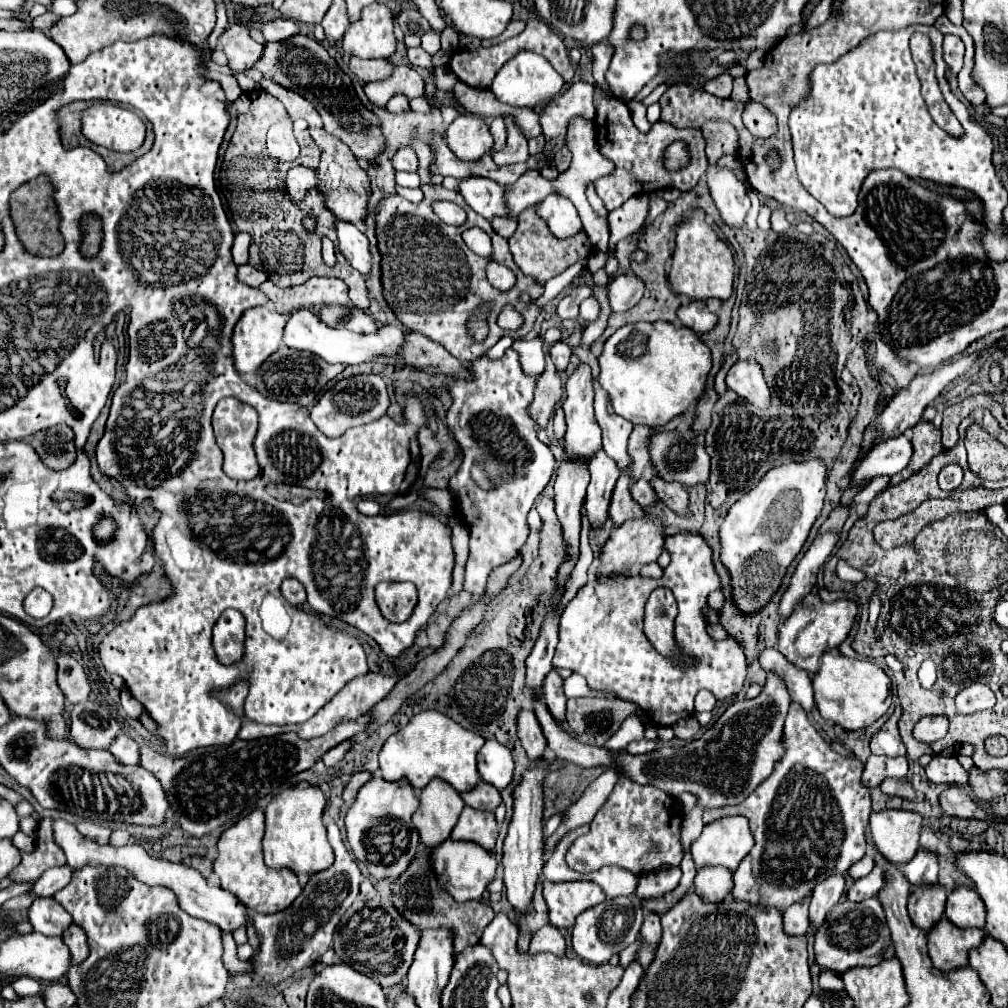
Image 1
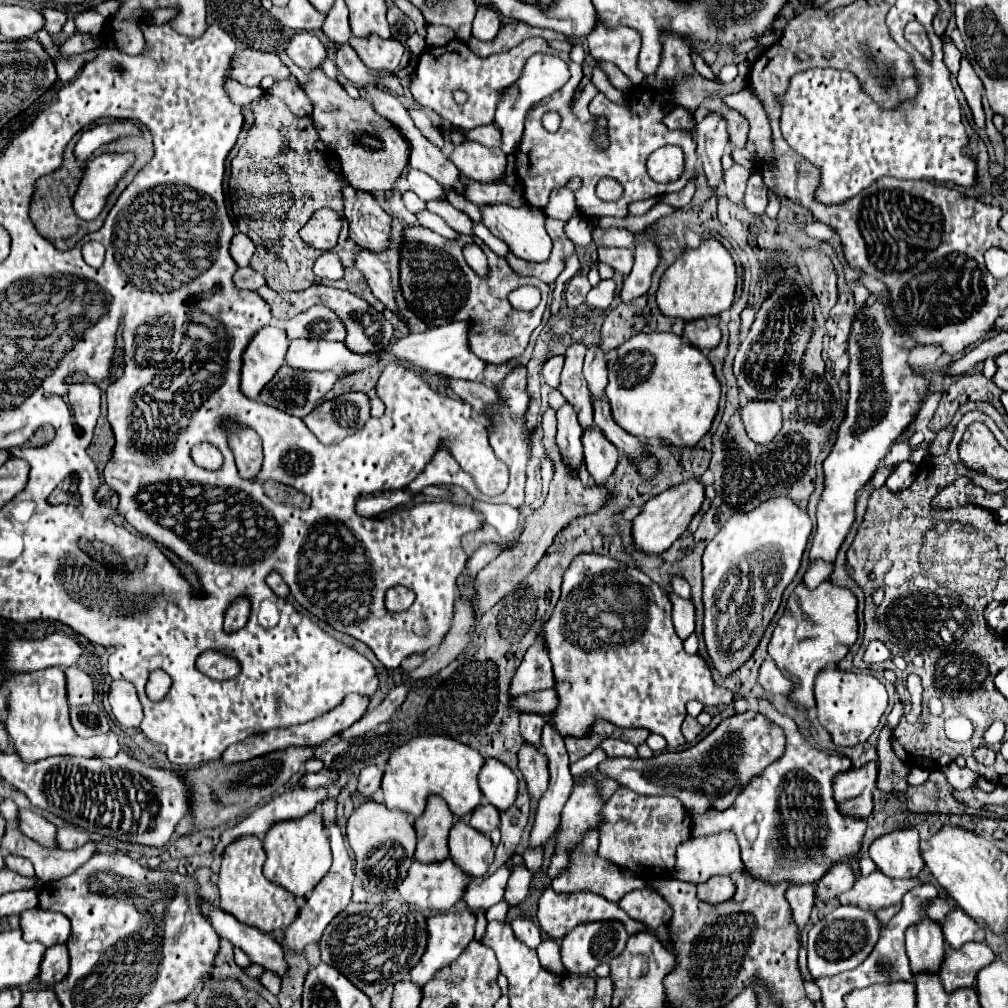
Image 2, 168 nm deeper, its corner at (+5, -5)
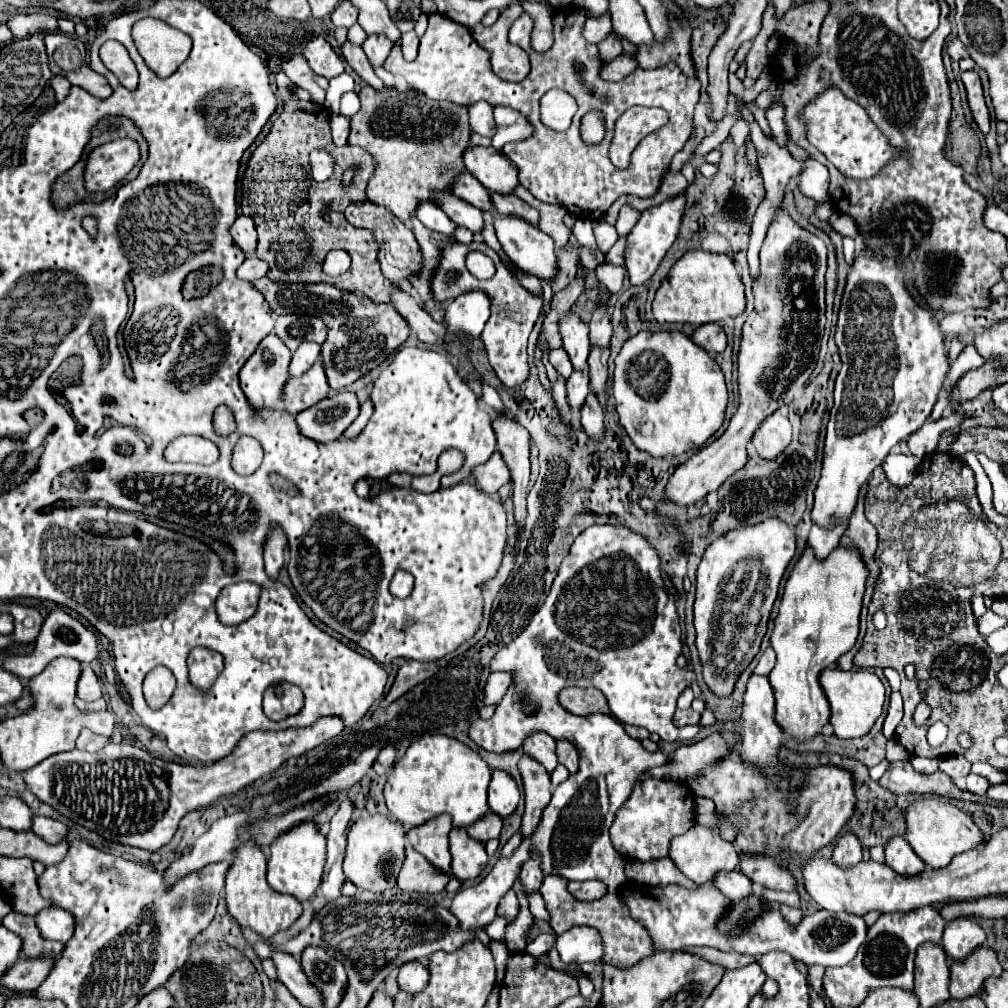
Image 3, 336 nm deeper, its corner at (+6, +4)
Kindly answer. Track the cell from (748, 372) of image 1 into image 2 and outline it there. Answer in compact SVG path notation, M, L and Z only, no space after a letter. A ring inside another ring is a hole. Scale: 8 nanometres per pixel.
M745 402L745 406L741 408L741 418L745 424L745 432L759 446L771 444L779 434L783 422L781 408L777 402L765 402L765 404Z

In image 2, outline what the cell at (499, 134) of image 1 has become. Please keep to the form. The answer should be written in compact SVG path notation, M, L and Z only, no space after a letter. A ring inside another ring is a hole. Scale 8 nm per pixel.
M483 124L483 126L477 126L473 130L467 130L463 132L467 136L467 140L477 140L479 144L487 146L487 148L499 148L501 144L501 130L497 128L497 124Z

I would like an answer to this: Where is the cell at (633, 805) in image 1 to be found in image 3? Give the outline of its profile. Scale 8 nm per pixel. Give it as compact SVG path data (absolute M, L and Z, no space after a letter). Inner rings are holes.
M642 775L624 807L620 807L620 811L616 813L610 827L610 839L624 859L656 861L668 857L670 839L674 835L684 835L694 823L694 795L686 785Z

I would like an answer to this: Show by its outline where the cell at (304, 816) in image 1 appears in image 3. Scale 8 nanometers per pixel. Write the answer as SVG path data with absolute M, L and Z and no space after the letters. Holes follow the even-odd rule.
M308 819L308 823L300 823L300 827L292 827L292 831L284 831L276 843L268 849L268 883L278 893L294 895L298 901L310 899L320 887L322 867L326 861L326 837L318 831L316 823Z

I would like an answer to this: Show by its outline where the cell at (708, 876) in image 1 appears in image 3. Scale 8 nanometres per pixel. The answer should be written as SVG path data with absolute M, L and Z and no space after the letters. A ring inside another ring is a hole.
M736 869L720 871L720 875L716 875L716 879L712 879L712 883L718 891L724 891L724 895L728 895L728 899L742 899L752 893L752 881Z

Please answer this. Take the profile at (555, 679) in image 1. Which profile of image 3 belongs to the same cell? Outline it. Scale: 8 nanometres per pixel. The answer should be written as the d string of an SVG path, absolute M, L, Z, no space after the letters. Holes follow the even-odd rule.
M532 851L528 861L524 863L524 867L520 871L520 879L522 879L522 885L524 885L526 893L540 887L540 883L544 879L544 873L540 871L540 853L538 851Z

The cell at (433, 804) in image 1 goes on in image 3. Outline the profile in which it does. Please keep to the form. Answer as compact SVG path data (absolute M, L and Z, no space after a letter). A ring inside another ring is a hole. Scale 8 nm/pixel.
M438 815L424 823L424 827L414 827L408 831L410 845L422 853L436 869L450 871L450 851L448 851L448 833L452 829L452 819L448 815Z

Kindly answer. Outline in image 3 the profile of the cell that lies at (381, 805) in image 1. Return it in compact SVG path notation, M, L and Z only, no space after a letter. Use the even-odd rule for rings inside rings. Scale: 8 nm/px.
M370 815L366 819L356 819L348 831L348 849L344 857L344 873L356 887L368 889L372 893L382 893L396 887L396 877L404 865L404 843L406 831L402 823L396 823L390 815Z

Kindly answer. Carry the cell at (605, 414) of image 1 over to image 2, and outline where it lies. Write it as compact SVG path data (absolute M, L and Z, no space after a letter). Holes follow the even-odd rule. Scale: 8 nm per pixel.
M593 344L587 348L585 356L585 380L589 382L589 390L593 396L601 396L607 388L607 358L599 344Z

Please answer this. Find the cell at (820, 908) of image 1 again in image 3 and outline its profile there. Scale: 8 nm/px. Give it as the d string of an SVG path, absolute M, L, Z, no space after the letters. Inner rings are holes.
M848 833L848 835L842 835L834 847L834 853L832 853L832 861L838 865L838 867L854 867L856 863L862 861L862 847L860 847L860 841Z

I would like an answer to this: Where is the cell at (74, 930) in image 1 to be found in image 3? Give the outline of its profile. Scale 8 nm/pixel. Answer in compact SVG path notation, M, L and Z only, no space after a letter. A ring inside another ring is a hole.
M18 959L2 977L2 985L14 991L36 991L48 977L48 971L52 971L52 963L56 959Z

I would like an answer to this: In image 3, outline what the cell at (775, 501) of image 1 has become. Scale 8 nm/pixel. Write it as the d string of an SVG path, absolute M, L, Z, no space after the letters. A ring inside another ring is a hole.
M766 519L760 525L728 531L728 535L722 535L720 539L712 541L706 547L696 575L694 627L696 627L696 647L702 659L702 675L706 685L716 695L720 697L730 695L738 675L756 657L760 649L760 641L766 633L766 623L772 605L778 597L778 585L794 553L796 553L796 529L788 527L788 523L784 523L782 519Z

